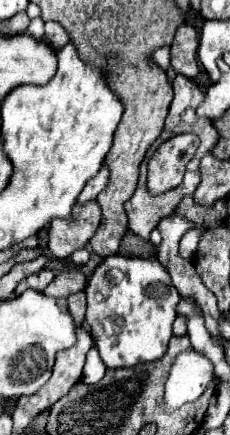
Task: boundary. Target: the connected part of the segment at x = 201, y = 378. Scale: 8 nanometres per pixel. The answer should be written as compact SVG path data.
M182 352L174 360L166 382L168 410L176 410L186 402L194 402L212 380L212 364L202 352Z

